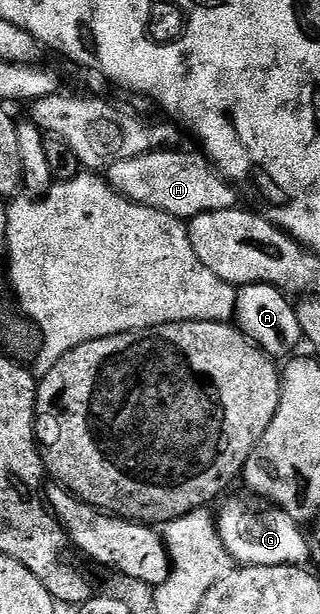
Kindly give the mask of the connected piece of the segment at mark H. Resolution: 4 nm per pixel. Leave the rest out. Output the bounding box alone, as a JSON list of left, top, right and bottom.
[104,150,239,221]

